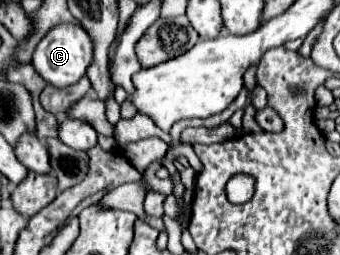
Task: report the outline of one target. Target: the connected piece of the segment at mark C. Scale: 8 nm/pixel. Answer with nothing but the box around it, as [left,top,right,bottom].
[31,24,93,88]

